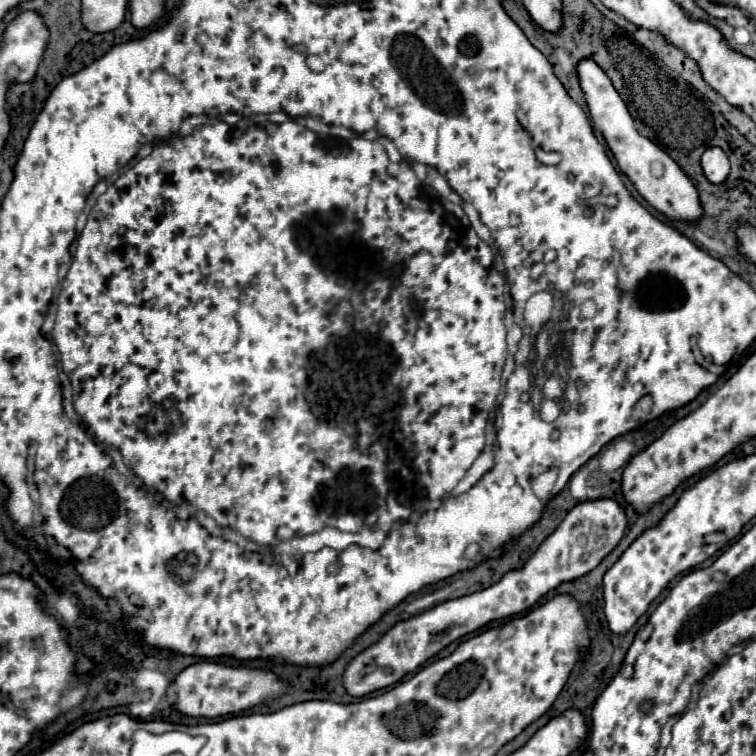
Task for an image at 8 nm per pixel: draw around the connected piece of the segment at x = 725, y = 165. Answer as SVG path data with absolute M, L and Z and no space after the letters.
M707 148L701 156L701 168L711 184L723 184L729 176L729 158L721 148Z

